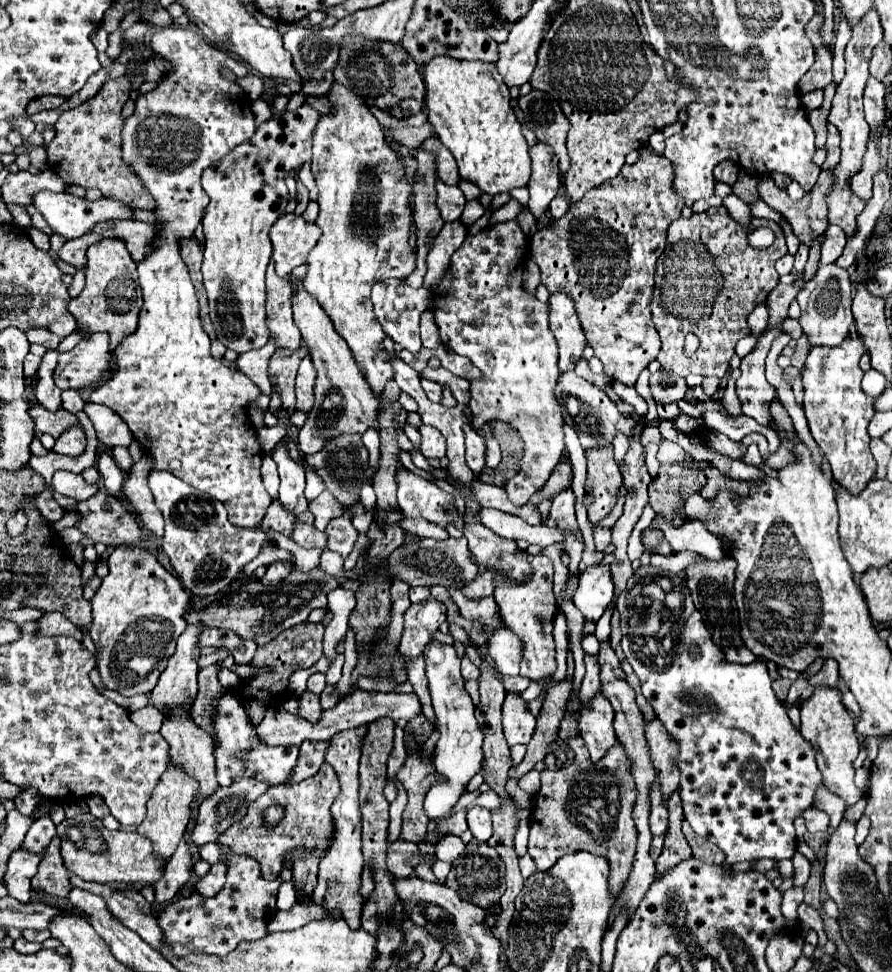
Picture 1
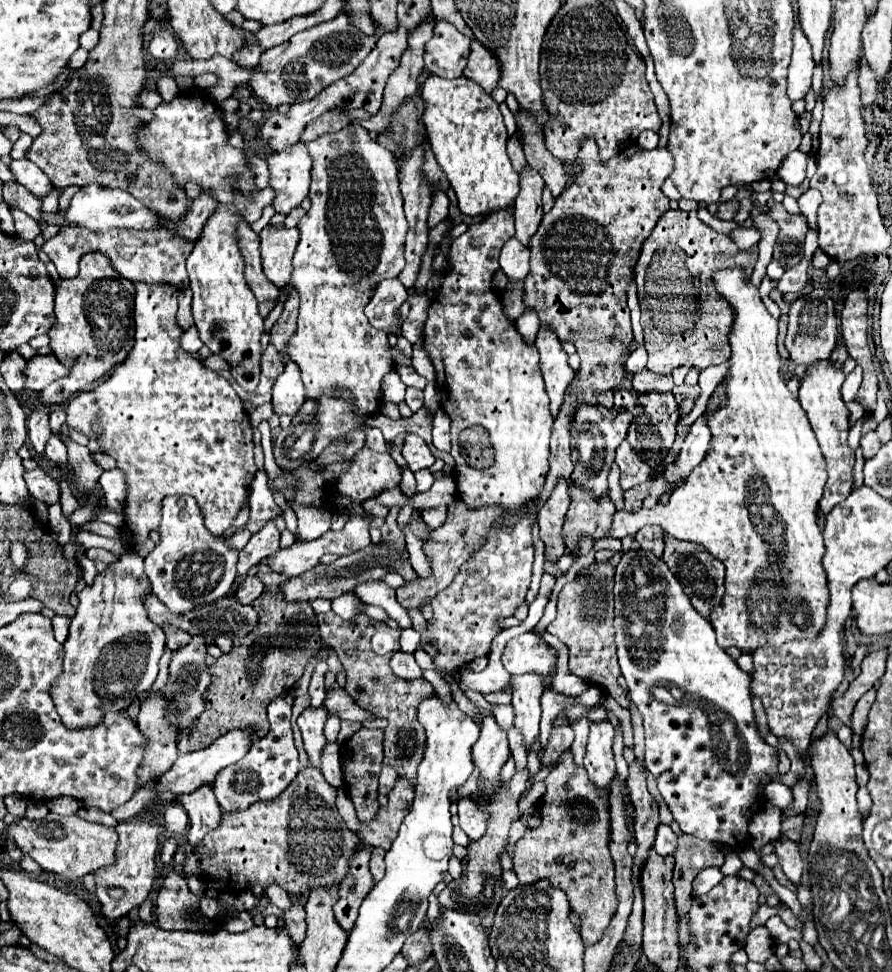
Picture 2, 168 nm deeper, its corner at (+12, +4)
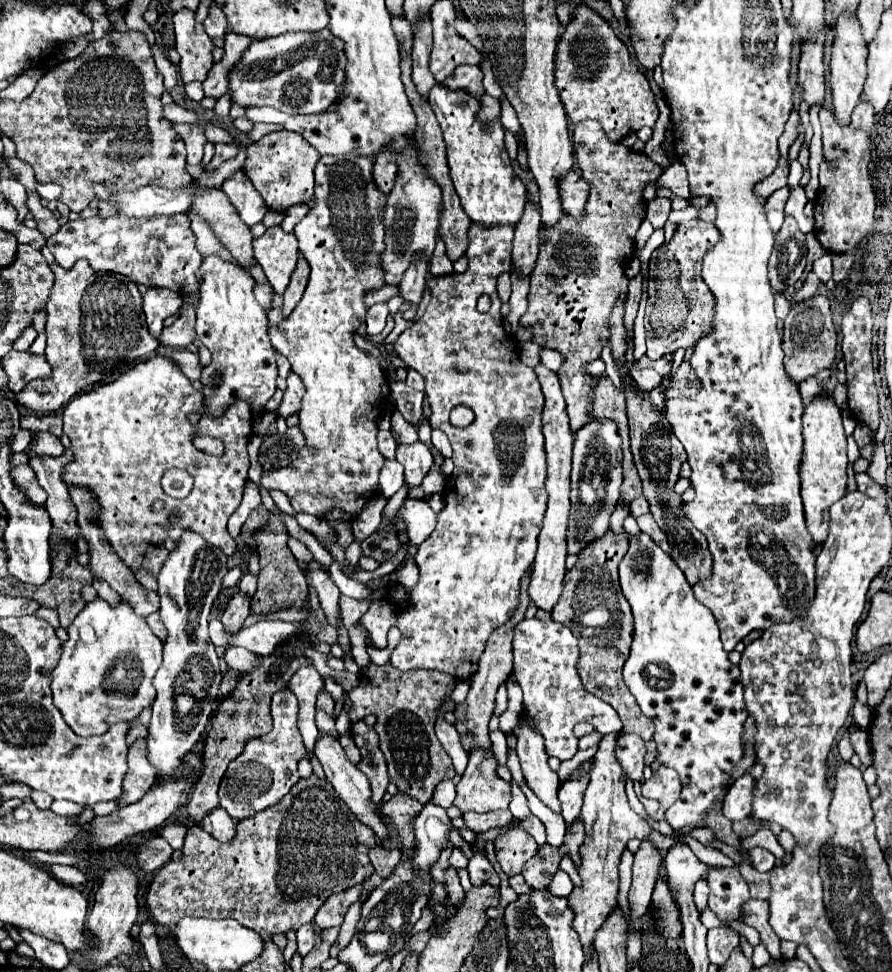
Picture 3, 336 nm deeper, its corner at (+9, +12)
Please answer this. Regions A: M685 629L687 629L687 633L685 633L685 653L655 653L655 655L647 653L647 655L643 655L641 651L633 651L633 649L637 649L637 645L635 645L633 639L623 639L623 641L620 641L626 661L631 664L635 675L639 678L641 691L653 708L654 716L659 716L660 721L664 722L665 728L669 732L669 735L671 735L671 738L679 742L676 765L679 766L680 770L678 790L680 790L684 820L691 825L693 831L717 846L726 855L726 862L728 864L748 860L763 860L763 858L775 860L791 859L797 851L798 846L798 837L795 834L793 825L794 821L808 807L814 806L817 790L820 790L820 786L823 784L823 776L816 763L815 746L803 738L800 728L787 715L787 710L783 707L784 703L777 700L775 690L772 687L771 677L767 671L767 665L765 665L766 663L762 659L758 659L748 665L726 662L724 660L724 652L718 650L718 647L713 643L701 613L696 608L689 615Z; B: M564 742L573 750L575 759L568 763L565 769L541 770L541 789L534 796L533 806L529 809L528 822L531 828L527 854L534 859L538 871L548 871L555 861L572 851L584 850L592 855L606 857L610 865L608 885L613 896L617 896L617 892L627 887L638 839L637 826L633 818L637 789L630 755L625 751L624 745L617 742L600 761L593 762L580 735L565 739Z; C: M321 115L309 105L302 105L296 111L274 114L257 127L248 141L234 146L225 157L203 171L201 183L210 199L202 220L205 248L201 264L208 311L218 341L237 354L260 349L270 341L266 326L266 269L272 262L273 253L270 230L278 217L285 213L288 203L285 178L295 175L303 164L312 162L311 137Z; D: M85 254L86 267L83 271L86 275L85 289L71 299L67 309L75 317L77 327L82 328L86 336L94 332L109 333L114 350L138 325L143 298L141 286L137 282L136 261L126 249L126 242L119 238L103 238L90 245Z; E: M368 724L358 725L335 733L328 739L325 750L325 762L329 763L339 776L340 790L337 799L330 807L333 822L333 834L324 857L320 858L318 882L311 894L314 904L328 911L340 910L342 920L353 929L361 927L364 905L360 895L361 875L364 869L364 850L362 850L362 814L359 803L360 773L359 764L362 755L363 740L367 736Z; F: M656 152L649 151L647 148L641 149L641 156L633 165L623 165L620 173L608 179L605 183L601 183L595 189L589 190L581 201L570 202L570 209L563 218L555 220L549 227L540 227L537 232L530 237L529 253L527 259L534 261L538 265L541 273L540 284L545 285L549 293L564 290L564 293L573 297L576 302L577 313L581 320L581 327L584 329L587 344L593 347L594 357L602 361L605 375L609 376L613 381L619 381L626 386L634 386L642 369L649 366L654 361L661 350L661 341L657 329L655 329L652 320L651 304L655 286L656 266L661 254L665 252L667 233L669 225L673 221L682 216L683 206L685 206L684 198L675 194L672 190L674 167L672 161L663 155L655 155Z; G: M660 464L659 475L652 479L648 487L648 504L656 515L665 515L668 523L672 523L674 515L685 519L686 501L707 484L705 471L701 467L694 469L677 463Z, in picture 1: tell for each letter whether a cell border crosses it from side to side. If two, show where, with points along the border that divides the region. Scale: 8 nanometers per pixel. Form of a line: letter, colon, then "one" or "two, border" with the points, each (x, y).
A: one
B: one
C: one
D: one
E: one
F: one
G: one

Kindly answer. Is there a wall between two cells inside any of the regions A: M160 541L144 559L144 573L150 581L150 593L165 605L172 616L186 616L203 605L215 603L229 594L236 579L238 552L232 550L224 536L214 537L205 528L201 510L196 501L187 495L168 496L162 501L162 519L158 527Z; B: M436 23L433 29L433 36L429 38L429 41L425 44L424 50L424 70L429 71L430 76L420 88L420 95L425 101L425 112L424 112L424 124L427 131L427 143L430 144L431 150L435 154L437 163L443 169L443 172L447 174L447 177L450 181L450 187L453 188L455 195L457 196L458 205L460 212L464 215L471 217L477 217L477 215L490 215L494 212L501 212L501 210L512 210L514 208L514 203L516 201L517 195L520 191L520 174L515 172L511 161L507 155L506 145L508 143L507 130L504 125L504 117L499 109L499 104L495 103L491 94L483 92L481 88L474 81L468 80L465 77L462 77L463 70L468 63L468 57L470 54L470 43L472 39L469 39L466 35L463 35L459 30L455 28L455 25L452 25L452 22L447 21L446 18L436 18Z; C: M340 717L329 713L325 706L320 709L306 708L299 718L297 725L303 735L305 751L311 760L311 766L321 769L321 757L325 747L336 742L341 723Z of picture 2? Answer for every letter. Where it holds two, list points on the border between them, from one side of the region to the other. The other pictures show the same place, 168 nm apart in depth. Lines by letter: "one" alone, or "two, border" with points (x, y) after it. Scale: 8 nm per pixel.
A: one
B: two, border (430, 74), (450, 79), (461, 76)
C: two, border (328, 712), (323, 725), (323, 733), (328, 743)

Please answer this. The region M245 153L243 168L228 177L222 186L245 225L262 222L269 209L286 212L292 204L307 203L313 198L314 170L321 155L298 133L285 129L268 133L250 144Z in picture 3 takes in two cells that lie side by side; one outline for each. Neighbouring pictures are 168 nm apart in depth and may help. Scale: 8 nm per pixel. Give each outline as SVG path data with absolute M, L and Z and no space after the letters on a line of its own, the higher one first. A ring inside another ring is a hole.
M285 129L268 133L260 141L250 144L245 153L243 171L270 210L286 212L292 204L307 203L313 198L314 170L321 155L298 133Z
M243 168L228 177L222 188L230 202L236 207L237 213L240 214L245 225L252 226L262 222L262 218L269 211L269 206L266 206L263 197L249 181Z

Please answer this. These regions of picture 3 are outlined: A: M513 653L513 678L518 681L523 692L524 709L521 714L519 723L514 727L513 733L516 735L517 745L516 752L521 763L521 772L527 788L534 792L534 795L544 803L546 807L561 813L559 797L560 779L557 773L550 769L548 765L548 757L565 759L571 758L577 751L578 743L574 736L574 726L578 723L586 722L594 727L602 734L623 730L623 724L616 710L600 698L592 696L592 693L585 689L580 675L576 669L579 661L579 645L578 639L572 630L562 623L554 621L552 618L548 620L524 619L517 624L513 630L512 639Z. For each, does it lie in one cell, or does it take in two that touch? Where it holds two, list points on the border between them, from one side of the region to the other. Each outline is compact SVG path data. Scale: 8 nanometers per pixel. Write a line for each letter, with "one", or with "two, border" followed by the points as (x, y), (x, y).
A: two, border (523, 713), (528, 716), (532, 721), (533, 727), (543, 737), (544, 749), (549, 755)

